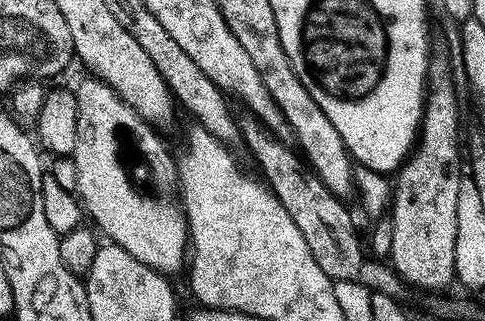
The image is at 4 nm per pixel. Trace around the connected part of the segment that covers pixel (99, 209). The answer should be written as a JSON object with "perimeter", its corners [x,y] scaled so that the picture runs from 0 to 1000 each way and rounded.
{"perimeter":[[[173,234],[153,265],[161,333],[161,445],[148,489],[159,526],[155,598],[169,629],[175,667],[190,673],[188,698],[216,726],[229,760],[252,769],[336,857],[357,857],[381,835],[390,785],[388,692],[373,642],[330,614],[303,614],[272,579],[260,530],[247,517],[247,427],[254,402],[291,399],[293,380],[278,346],[216,252]]]}

